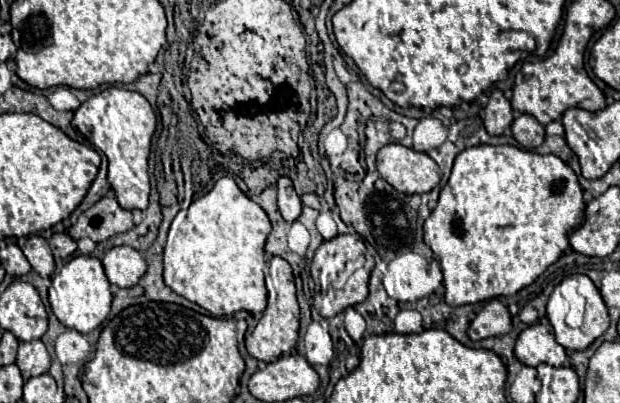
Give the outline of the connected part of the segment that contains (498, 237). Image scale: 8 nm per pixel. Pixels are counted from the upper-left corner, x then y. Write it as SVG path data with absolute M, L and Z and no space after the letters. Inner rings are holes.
M480 144L480 146L474 146L474 148L466 148L462 150L456 160L454 160L454 166L452 166L452 174L446 182L446 186L440 190L440 198L438 198L438 204L436 208L432 210L430 218L426 220L426 224L423 226L423 239L432 252L438 256L440 260L440 266L442 266L442 274L444 274L444 288L446 288L446 294L444 298L447 304L450 306L462 306L462 304L476 304L476 302L484 302L484 300L490 300L490 298L496 298L496 296L514 296L520 288L524 286L530 286L550 264L554 264L560 254L568 248L568 238L570 234L584 222L584 198L582 198L582 188L578 184L578 178L574 174L574 170L564 164L556 154L534 154L534 152L528 152L528 150L522 150L518 146L512 146L512 144L502 144L502 146L488 146L488 144Z

